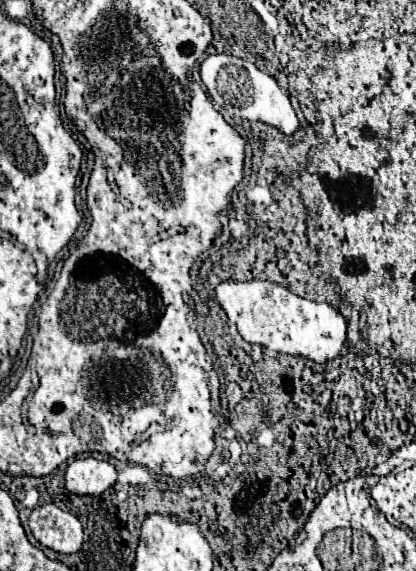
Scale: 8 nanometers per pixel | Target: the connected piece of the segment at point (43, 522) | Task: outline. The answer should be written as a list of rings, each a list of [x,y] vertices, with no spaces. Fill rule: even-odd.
[[[52,503],[36,507],[30,513],[28,527],[42,547],[54,549],[58,553],[76,553],[84,543],[78,517],[62,511]]]

